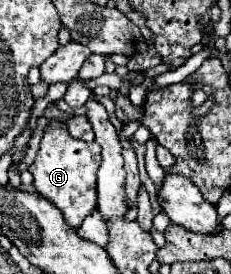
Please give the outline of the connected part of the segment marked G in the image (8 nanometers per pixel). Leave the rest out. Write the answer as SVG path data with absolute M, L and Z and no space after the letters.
M48 120L40 150L28 170L34 176L36 192L48 198L64 214L72 228L78 228L82 220L96 208L96 170L100 168L100 162L102 150L96 142L76 140L68 134L68 128L62 120Z

